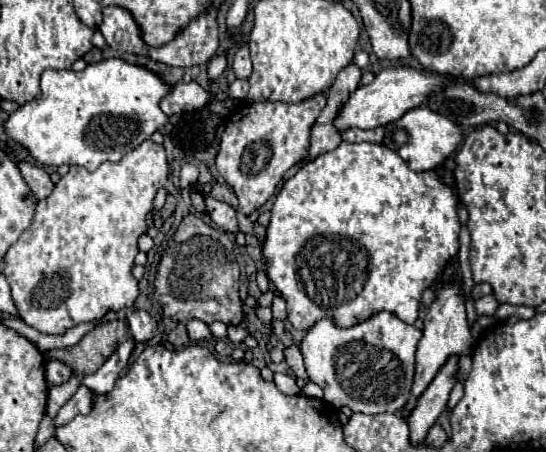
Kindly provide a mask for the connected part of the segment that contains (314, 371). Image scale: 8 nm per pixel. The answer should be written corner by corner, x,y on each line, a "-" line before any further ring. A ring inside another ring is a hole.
378,311
370,319
364,319
348,329
338,327
332,319
320,319
312,329
306,331
300,351
304,355
306,371
310,379
324,389
324,401
334,407
348,405
354,413
398,413
410,399
412,379
414,379
414,355
420,341
420,331
414,325
400,321
394,313

